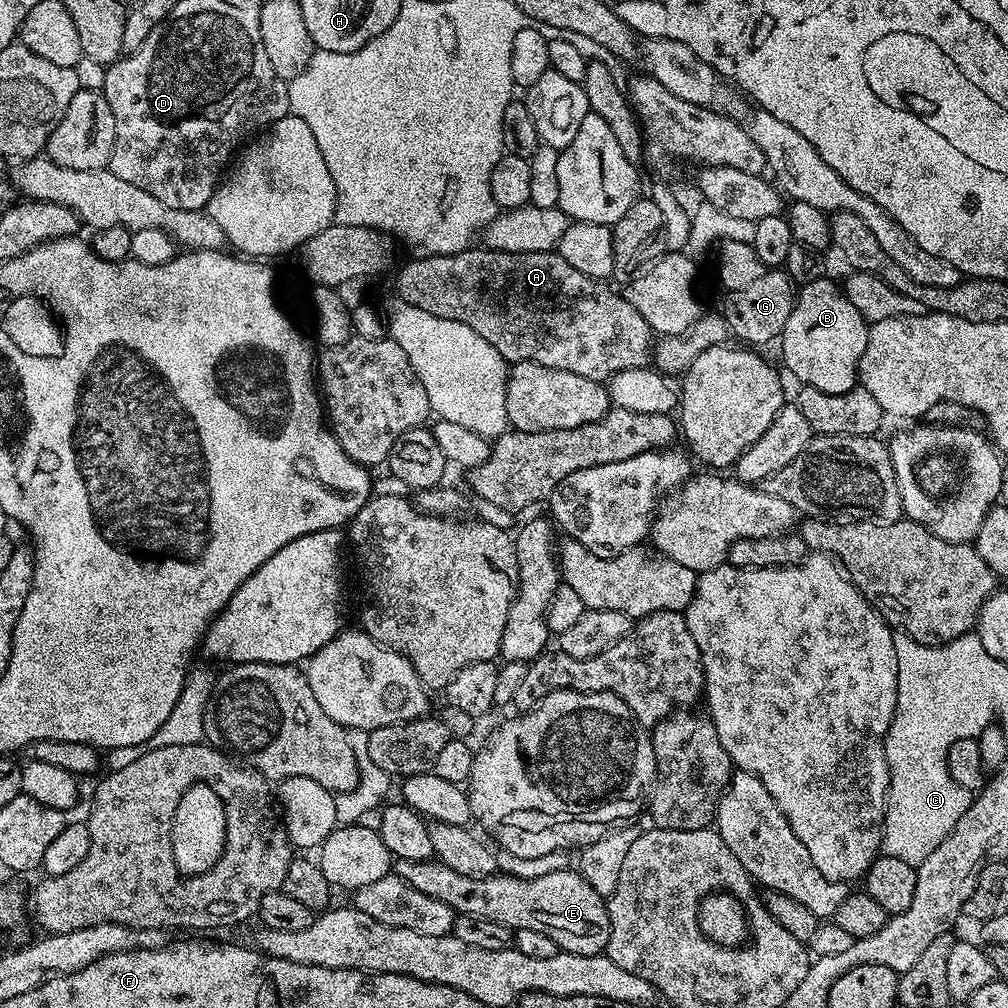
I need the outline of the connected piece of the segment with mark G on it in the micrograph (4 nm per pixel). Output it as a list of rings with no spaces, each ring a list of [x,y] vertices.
[[[765,270],[758,278],[754,278],[754,282],[750,282],[750,286],[729,292],[723,297],[722,315],[728,323],[729,333],[748,346],[768,344],[771,340],[773,343],[784,332],[786,321],[790,319],[790,310],[794,310],[796,294],[797,289],[787,272]]]

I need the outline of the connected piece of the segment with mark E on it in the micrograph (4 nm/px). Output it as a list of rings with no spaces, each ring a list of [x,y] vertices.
[[[438,859],[430,860],[396,860],[394,864],[395,875],[405,880],[410,886],[414,886],[414,890],[422,890],[422,894],[430,894],[430,898],[438,898],[438,902],[446,902],[446,906],[450,906],[453,912],[457,914],[467,914],[473,918],[483,918],[485,920],[495,920],[496,923],[504,925],[509,930],[518,928],[529,928],[530,930],[538,930],[538,934],[546,934],[546,938],[550,938],[556,943],[557,949],[570,954],[582,954],[583,956],[598,956],[607,949],[608,939],[610,938],[610,914],[608,913],[608,905],[605,897],[598,894],[598,890],[594,890],[594,886],[590,886],[590,882],[586,882],[586,878],[582,878],[579,871],[565,870],[563,872],[555,872],[554,874],[542,874],[542,878],[534,878],[527,880],[526,878],[518,878],[517,876],[506,876],[503,874],[493,874],[490,876],[482,876],[473,878],[466,874],[458,874],[458,870],[450,870],[450,866],[446,866]]]

